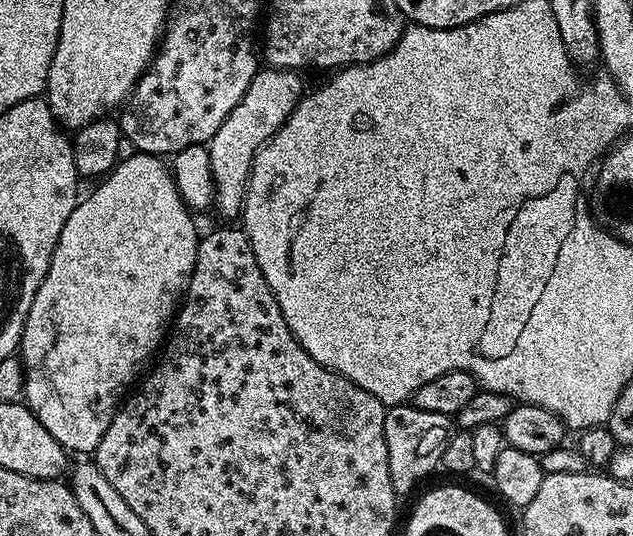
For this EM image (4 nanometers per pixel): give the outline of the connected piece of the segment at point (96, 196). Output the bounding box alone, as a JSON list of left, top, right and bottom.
[20,152,200,456]

